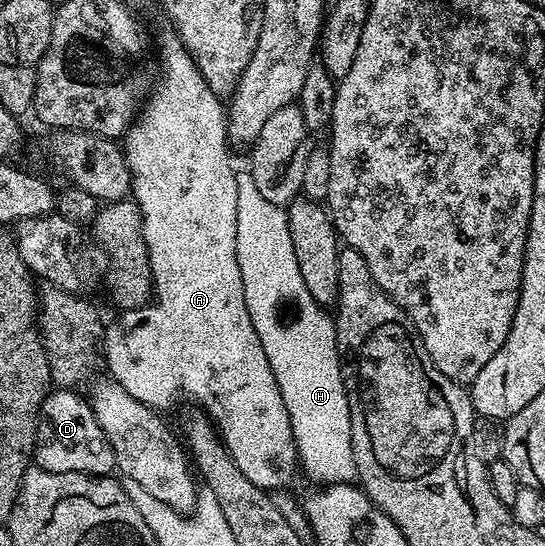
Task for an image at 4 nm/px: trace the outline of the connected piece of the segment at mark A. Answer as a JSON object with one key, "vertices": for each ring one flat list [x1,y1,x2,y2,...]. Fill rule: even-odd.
{"vertices":[[169,30,167,34,161,40,161,68,165,73,161,77,156,77,155,83,152,85,151,91,148,93,147,99,142,103,139,109,139,115,134,119,133,123,129,126,129,131,125,133,123,137,123,151,125,154,125,161,129,167,129,173,133,179,131,185,131,196,132,199,137,201,139,210,141,211,141,225,143,226,143,238,147,242,147,254,149,255,149,265,153,271,153,289,155,293,155,302,150,303,148,306,143,308,130,308,120,313,121,317,118,318,117,324,109,324,106,327,105,334,103,337,103,364,109,367,112,383,123,386,123,390,127,390,127,394,131,394,131,398,135,398,139,402,143,402,148,408,154,410,162,410,161,408,173,408,181,399,186,396,189,400,194,400,196,407,200,409,202,413,211,421,214,428,217,429,217,433,221,436,221,441,225,443,225,448,229,452,229,456,235,462,235,466,243,472,243,475,247,478,247,482,251,482,255,486,266,490,274,490,273,488,285,488,293,480,293,475,298,475,299,472,299,461,297,459,297,447,295,446,295,438,293,437,293,431,291,430,291,418,287,418,287,406,283,406,283,394,279,394,279,382,275,382,275,374,271,374,271,362,267,362,267,354,263,354,263,342,259,342,259,334,255,334,255,326,251,322,251,314,247,310,247,302,245,301,245,295,243,294,243,274,239,270,239,262,237,261,237,207,235,206,235,178,237,172,235,167,233,168,233,160,229,157,231,153,231,145,229,142,229,129,227,127,227,108,223,103,222,97,217,95,209,88,204,82,202,74,196,68,195,62,192,60,192,56,189,55,188,51,184,48,183,42,178,38,177,33]]}

